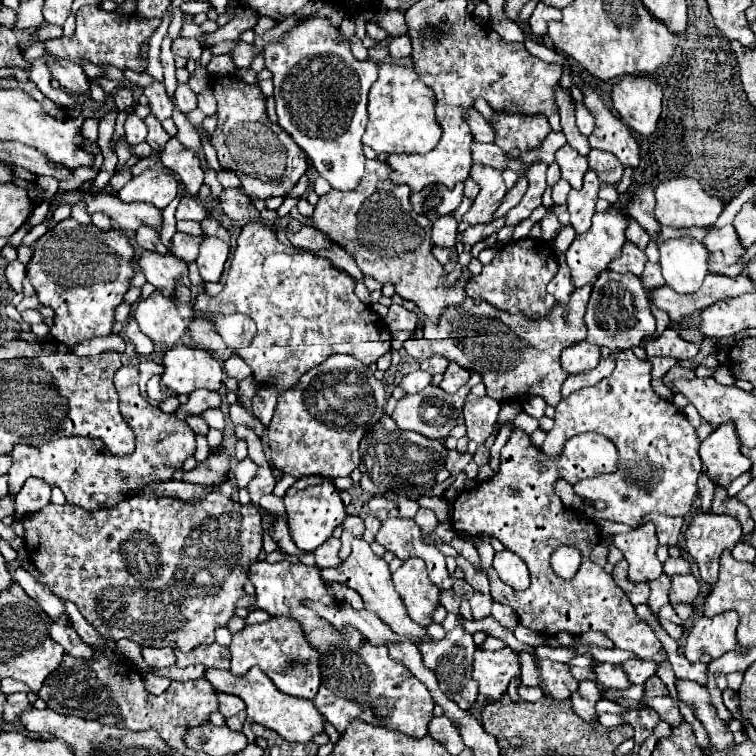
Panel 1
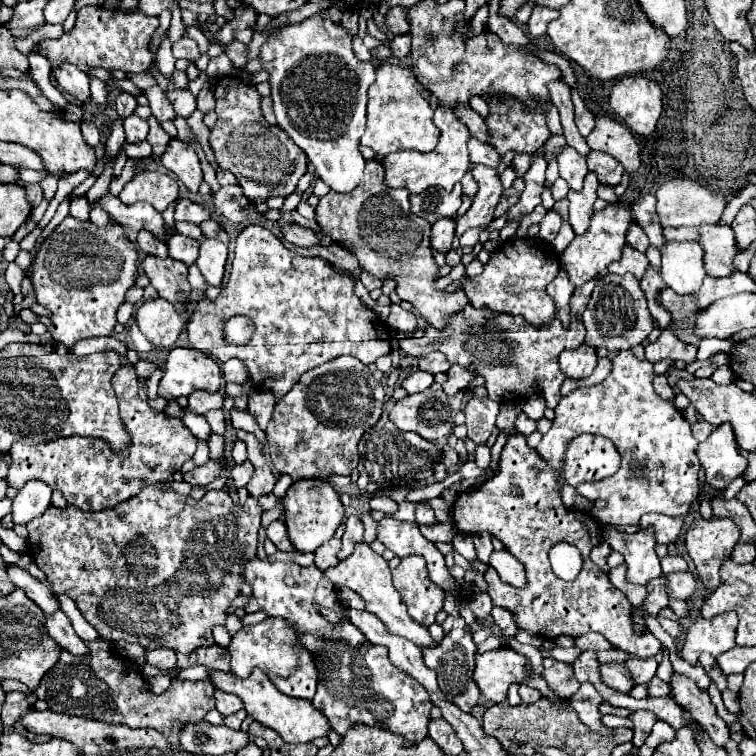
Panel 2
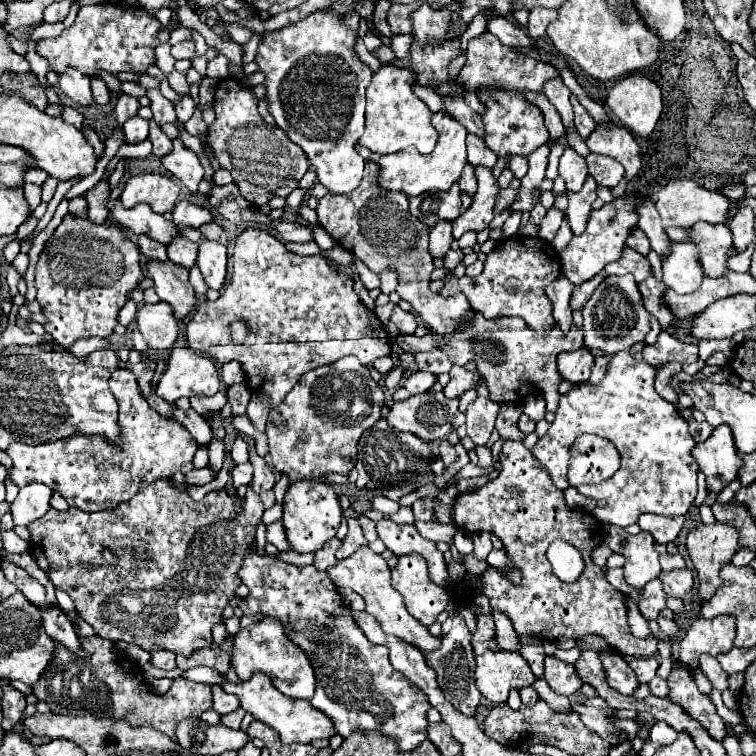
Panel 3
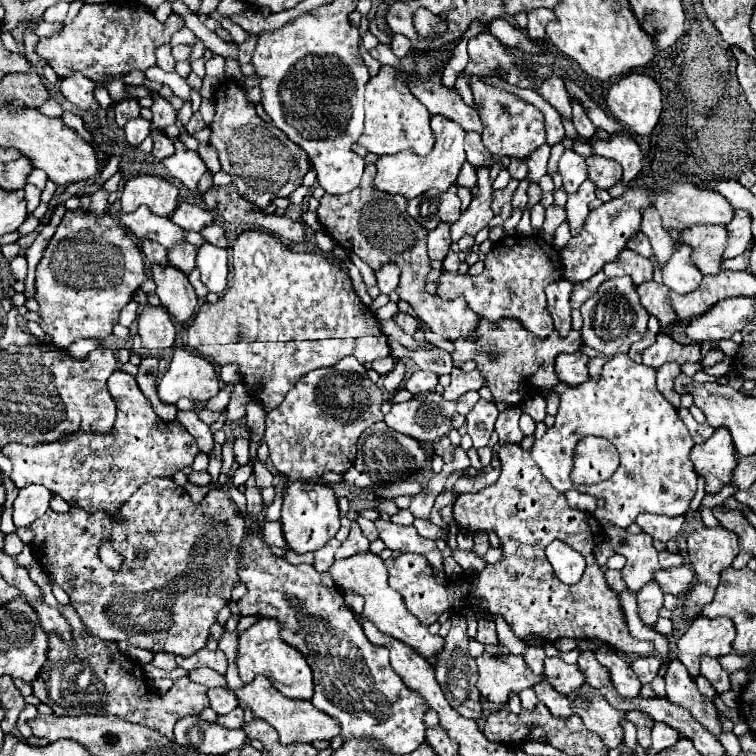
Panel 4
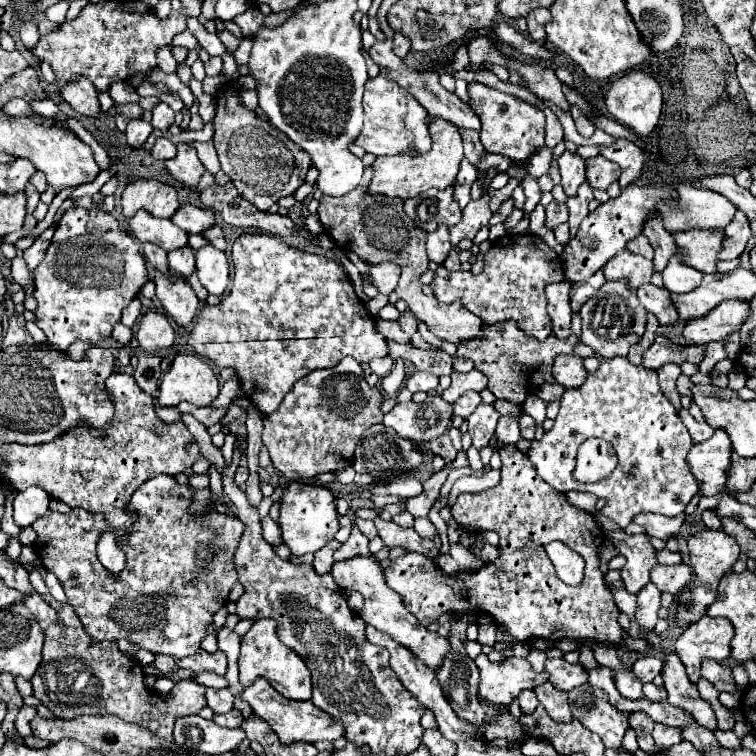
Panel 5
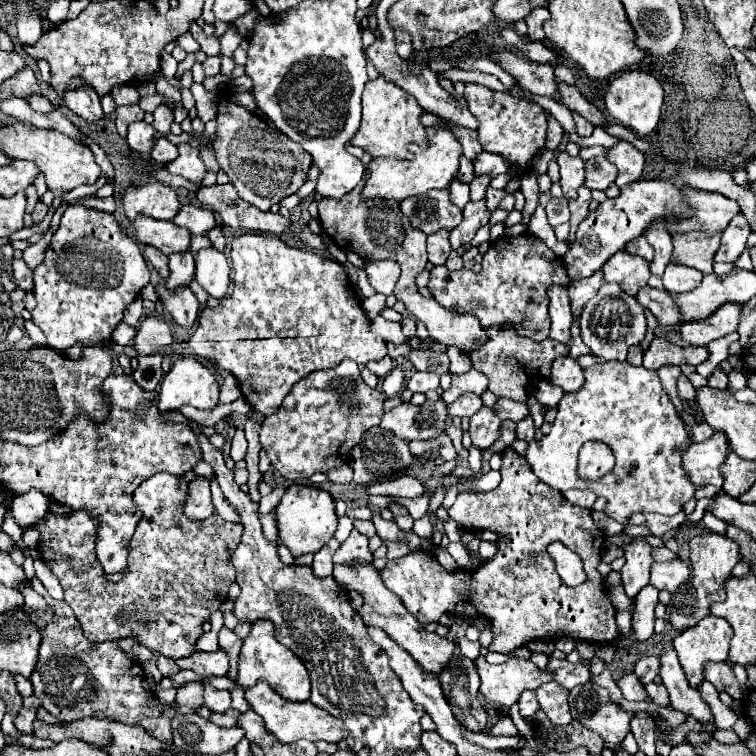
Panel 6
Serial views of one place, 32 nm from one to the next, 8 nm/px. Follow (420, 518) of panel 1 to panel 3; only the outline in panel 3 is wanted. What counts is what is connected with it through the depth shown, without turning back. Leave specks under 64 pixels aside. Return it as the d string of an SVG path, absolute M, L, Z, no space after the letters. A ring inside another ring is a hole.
M420 498L412 504L412 512L416 516L416 520L432 520L432 512L434 512L434 498Z

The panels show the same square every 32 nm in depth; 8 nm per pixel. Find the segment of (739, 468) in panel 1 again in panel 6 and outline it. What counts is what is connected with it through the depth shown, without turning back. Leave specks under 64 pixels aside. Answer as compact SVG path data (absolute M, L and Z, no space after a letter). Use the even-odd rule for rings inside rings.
M714 432L714 436L700 444L690 444L684 452L684 470L688 472L696 492L694 498L712 498L722 490L724 478L718 468L728 456L728 438L724 432Z

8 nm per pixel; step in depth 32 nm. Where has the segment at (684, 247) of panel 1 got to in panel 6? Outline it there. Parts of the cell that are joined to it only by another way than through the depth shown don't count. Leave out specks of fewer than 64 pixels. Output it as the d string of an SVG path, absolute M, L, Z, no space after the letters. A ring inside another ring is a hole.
M668 264L666 272L662 276L664 288L672 294L682 294L682 292L690 292L692 288L696 288L702 280L702 272L696 268L688 268L688 266L680 266L680 264Z

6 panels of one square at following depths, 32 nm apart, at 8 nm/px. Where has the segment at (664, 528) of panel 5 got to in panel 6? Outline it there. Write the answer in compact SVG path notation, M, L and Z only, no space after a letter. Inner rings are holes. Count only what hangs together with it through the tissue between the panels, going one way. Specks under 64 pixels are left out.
M638 512L636 516L628 518L628 526L634 526L634 524L646 526L646 528L650 528L650 532L654 536L662 536L664 532L678 528L682 522L684 522L684 512L678 512L676 516L660 516L660 514L642 514L642 512Z

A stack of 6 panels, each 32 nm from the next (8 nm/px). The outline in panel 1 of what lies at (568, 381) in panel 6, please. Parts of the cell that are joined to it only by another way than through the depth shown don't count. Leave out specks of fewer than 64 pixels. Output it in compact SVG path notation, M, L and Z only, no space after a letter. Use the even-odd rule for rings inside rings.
M580 342L576 346L570 346L562 352L560 364L564 366L564 372L578 374L578 372L590 372L596 368L600 360L600 348L588 342Z

